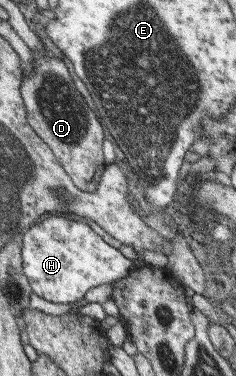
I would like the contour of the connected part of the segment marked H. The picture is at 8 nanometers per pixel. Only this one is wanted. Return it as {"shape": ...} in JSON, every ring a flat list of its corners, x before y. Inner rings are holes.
{"shape":[[46,215,21,234,21,264,31,293,52,303,80,301,92,287,112,284,126,277,132,265,82,221]]}

